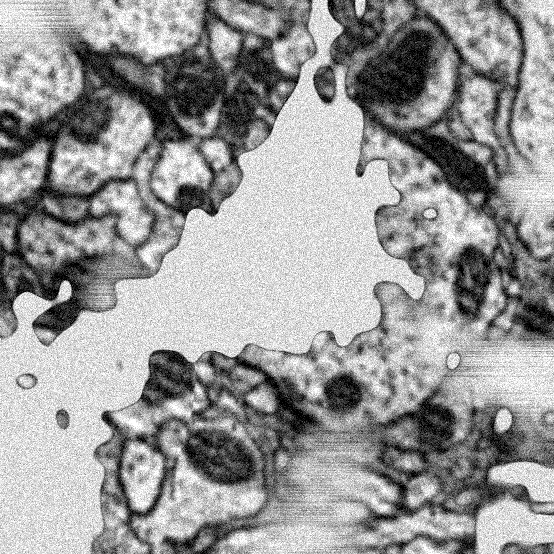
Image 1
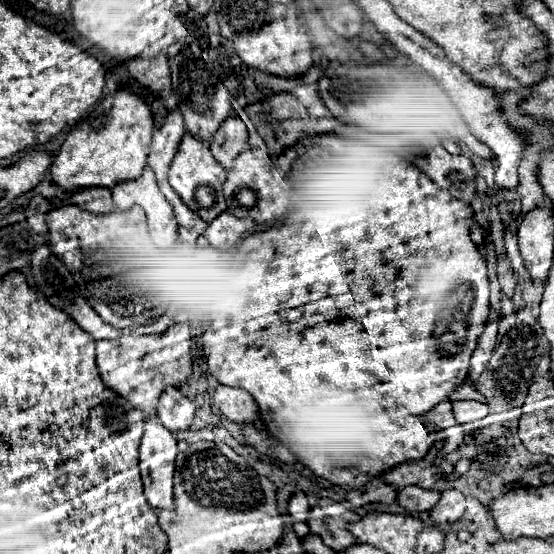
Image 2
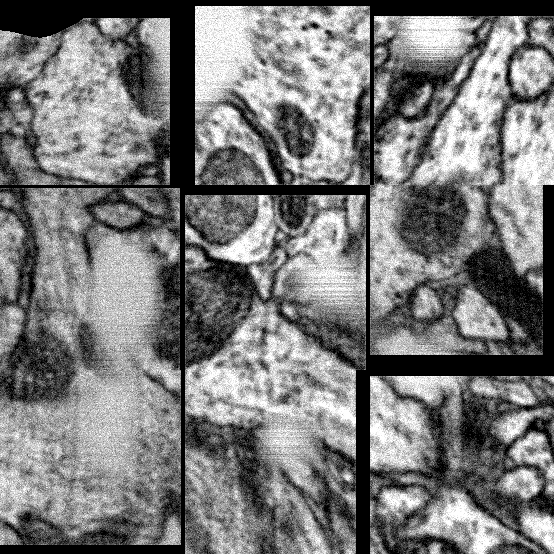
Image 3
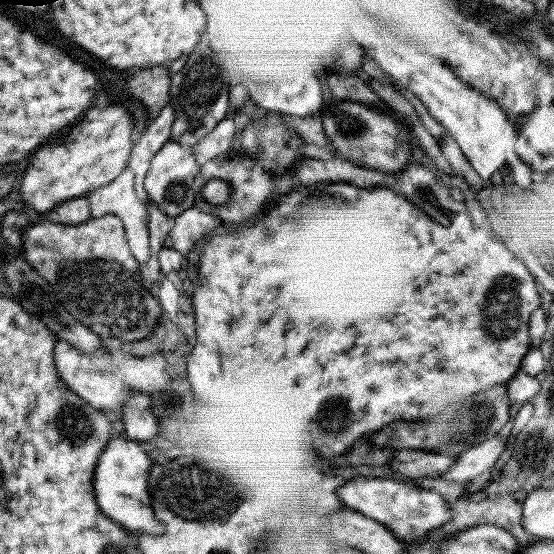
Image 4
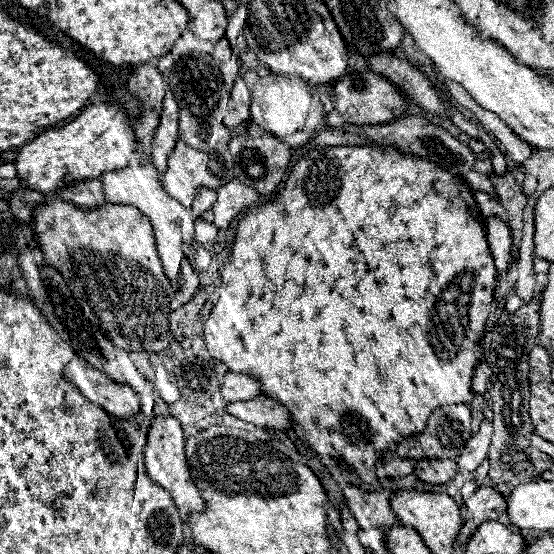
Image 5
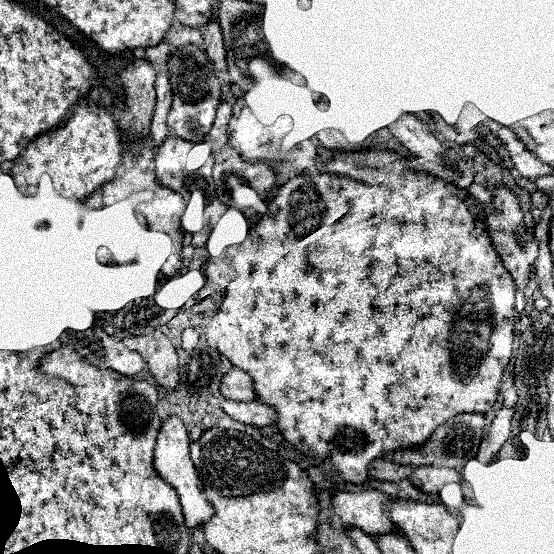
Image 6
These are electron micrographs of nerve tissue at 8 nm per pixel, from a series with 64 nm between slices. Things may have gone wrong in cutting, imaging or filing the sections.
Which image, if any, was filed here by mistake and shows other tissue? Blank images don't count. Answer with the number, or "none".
3

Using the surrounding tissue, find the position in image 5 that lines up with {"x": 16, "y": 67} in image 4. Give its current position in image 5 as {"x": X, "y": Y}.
{"x": 17, "y": 62}

